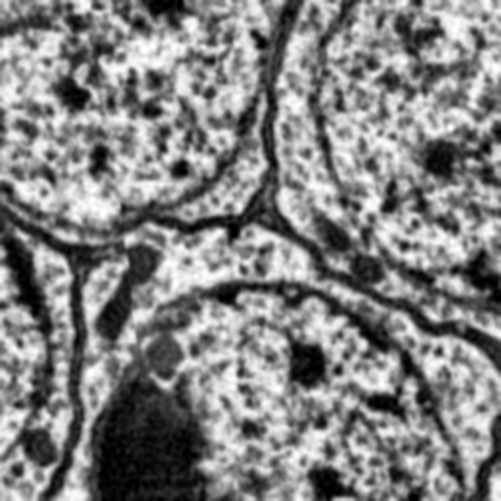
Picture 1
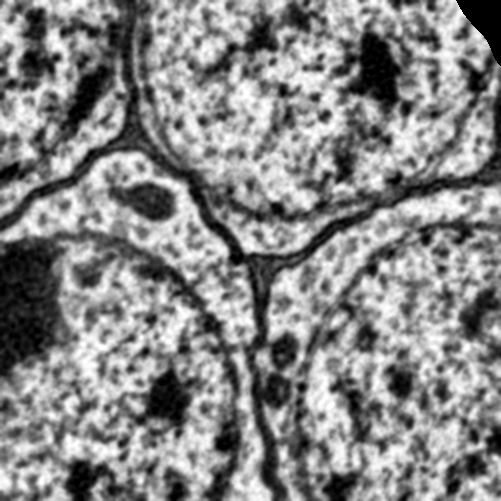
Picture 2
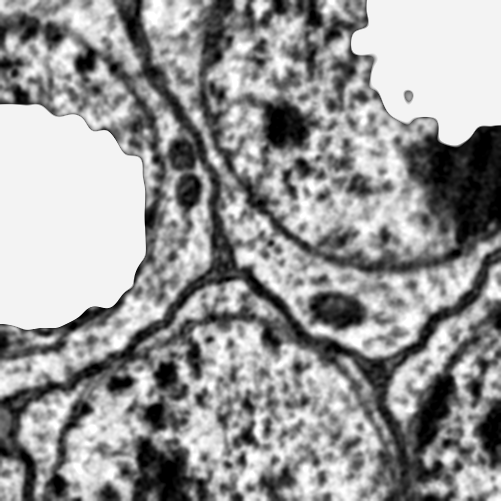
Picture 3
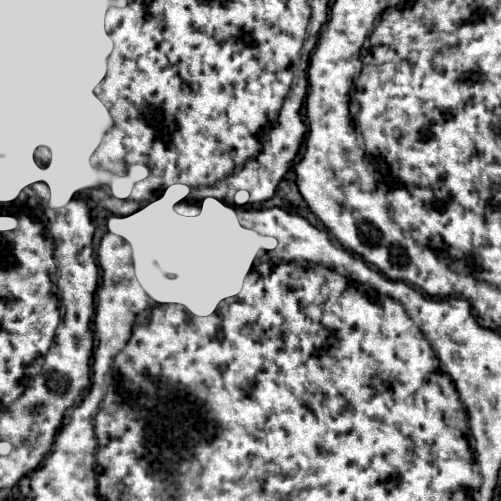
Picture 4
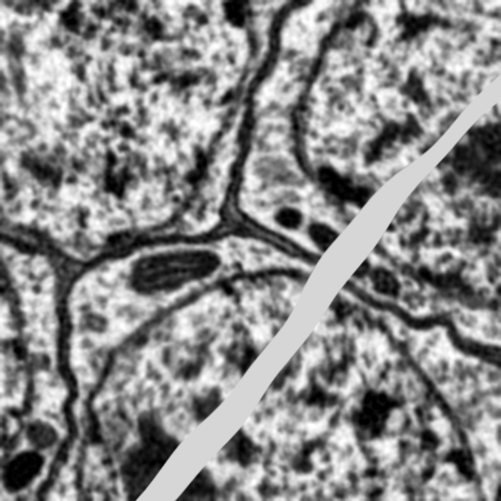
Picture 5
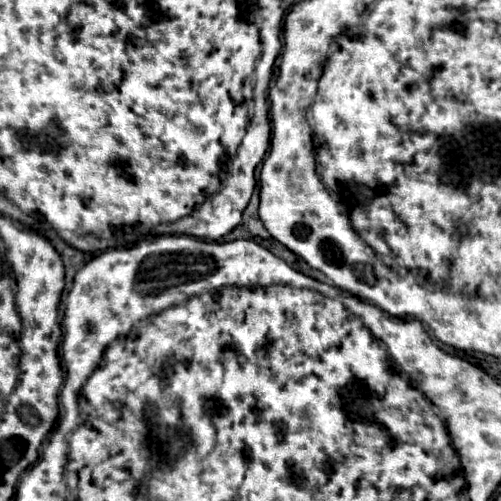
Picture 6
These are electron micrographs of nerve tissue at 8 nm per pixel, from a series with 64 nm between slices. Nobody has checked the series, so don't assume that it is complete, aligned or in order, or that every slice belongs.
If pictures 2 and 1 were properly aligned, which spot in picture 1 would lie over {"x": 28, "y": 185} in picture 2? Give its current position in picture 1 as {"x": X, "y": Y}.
{"x": 59, "y": 373}

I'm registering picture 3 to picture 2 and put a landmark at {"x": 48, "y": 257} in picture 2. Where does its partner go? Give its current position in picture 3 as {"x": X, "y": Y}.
{"x": 441, "y": 228}

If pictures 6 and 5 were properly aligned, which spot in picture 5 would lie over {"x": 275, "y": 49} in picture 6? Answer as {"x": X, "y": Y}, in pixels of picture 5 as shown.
{"x": 266, "y": 53}

